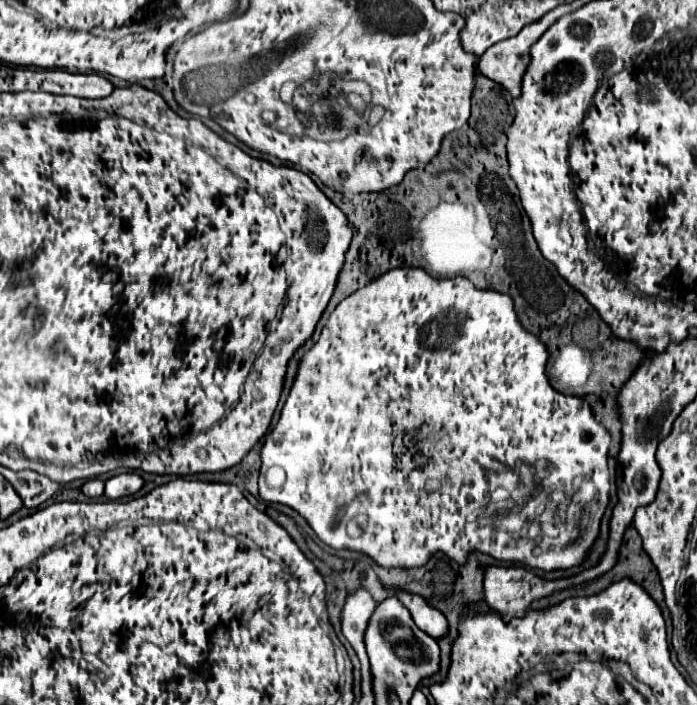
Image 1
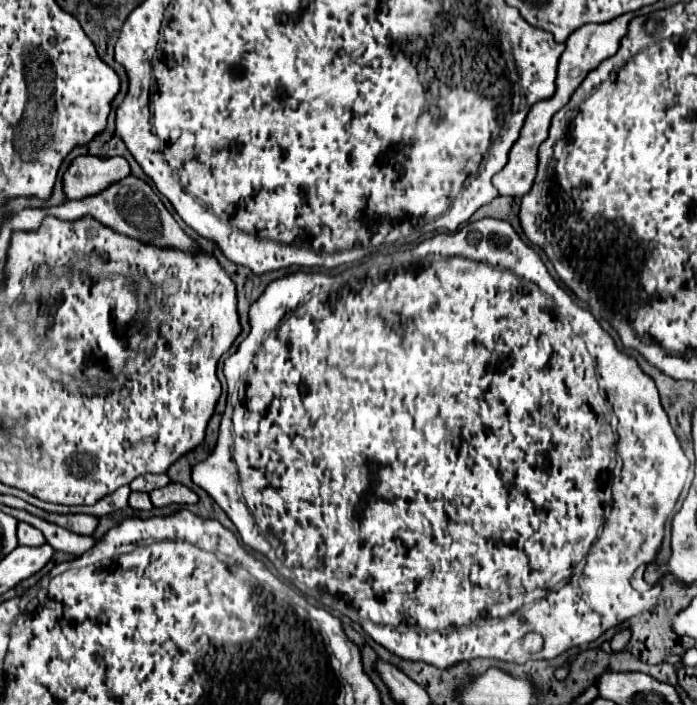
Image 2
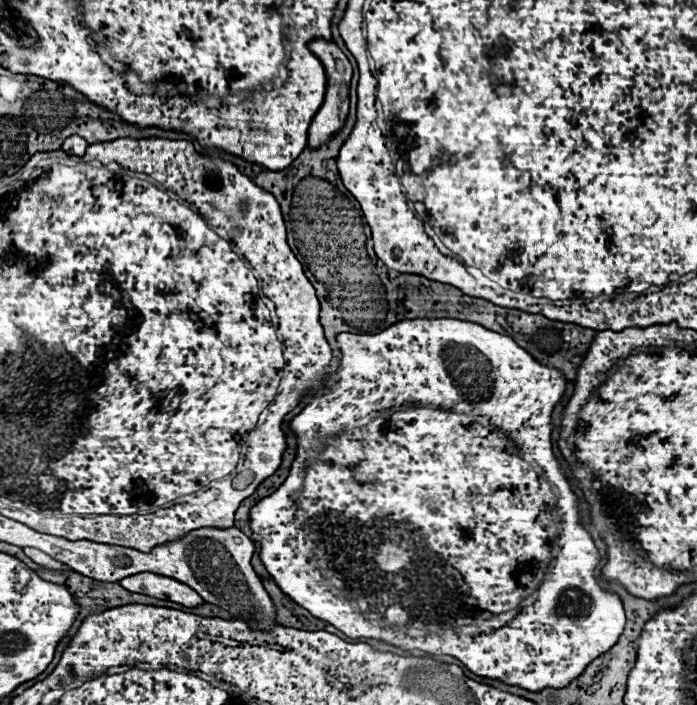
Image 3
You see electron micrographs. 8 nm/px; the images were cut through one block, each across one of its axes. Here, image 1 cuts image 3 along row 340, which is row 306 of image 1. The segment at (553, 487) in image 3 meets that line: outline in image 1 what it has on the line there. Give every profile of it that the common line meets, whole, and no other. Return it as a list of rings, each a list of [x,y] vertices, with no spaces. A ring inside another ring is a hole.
[[[394,268],[388,270],[386,274],[374,278],[368,282],[364,288],[342,300],[336,310],[330,314],[326,326],[320,332],[320,338],[314,342],[314,346],[304,354],[300,360],[294,384],[290,388],[288,400],[282,408],[282,418],[280,422],[268,432],[260,458],[262,458],[262,468],[260,468],[260,498],[266,502],[278,502],[284,506],[290,506],[296,510],[316,532],[316,536],[328,544],[334,550],[356,550],[360,554],[370,556],[378,566],[382,568],[422,568],[428,564],[428,560],[436,552],[444,552],[448,558],[458,562],[460,566],[466,564],[470,552],[482,552],[488,554],[496,560],[504,562],[522,562],[528,564],[530,568],[540,568],[546,572],[552,570],[570,570],[574,566],[580,566],[596,542],[600,534],[600,520],[608,508],[610,502],[610,472],[608,472],[608,450],[612,436],[610,432],[594,418],[592,408],[588,400],[580,396],[566,396],[560,394],[558,390],[552,388],[548,376],[546,376],[546,362],[550,358],[550,352],[546,344],[528,332],[514,310],[514,300],[510,294],[500,294],[496,290],[480,290],[476,288],[468,278],[456,276],[456,278],[434,278],[422,268]],[[422,428],[422,442],[418,446],[412,444],[410,436],[404,436],[404,432]],[[538,458],[548,458],[552,462],[552,468],[556,466],[554,462],[578,462],[578,492],[568,494],[570,500],[574,496],[578,498],[578,516],[568,514],[558,518],[554,516],[556,510],[562,510],[562,506],[548,506],[552,508],[548,518],[544,518],[542,508],[520,508],[514,512],[508,512],[506,516],[488,516],[484,510],[488,508],[488,496],[494,486],[504,486],[504,474],[516,472],[524,462],[534,462]],[[270,466],[282,466],[286,470],[286,482],[280,488],[270,488],[266,484],[266,470]],[[544,524],[552,524],[554,536],[546,534],[542,530]]]

